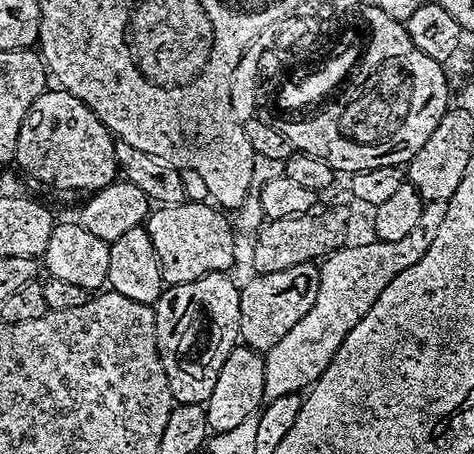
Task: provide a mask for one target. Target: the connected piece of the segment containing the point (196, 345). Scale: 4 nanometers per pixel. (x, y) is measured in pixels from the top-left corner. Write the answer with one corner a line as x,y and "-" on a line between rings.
222,272
219,274
208,274
199,280
191,280
190,282
179,284
178,286
169,284
162,289
161,295
157,298
153,312
155,320
157,321
155,324
157,351
161,357
163,372
167,376
167,384
171,388
171,396
173,397
174,403
195,404
196,406
199,406
206,402
211,396
211,391
215,388
215,379
219,377
219,368
223,368
223,360
227,360
227,356
231,356
233,349
239,345
239,339
241,336
241,333
239,332
239,296
241,295
241,291
238,283
233,283
232,280
228,278
229,276
228,273

